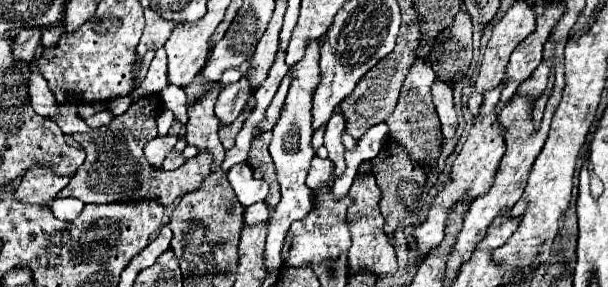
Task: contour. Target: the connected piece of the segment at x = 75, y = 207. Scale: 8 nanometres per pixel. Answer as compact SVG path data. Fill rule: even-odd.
M56 197L52 203L50 203L50 209L56 218L63 221L73 221L82 213L82 207L84 203L80 199L60 199Z

